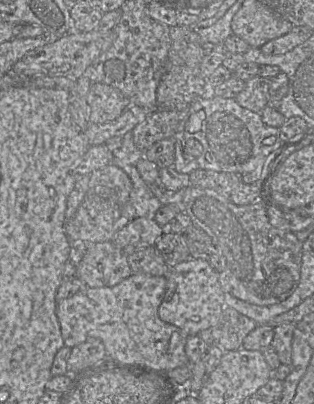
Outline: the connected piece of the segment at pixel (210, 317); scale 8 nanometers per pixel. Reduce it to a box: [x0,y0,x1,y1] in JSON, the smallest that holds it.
[159,257,226,336]

